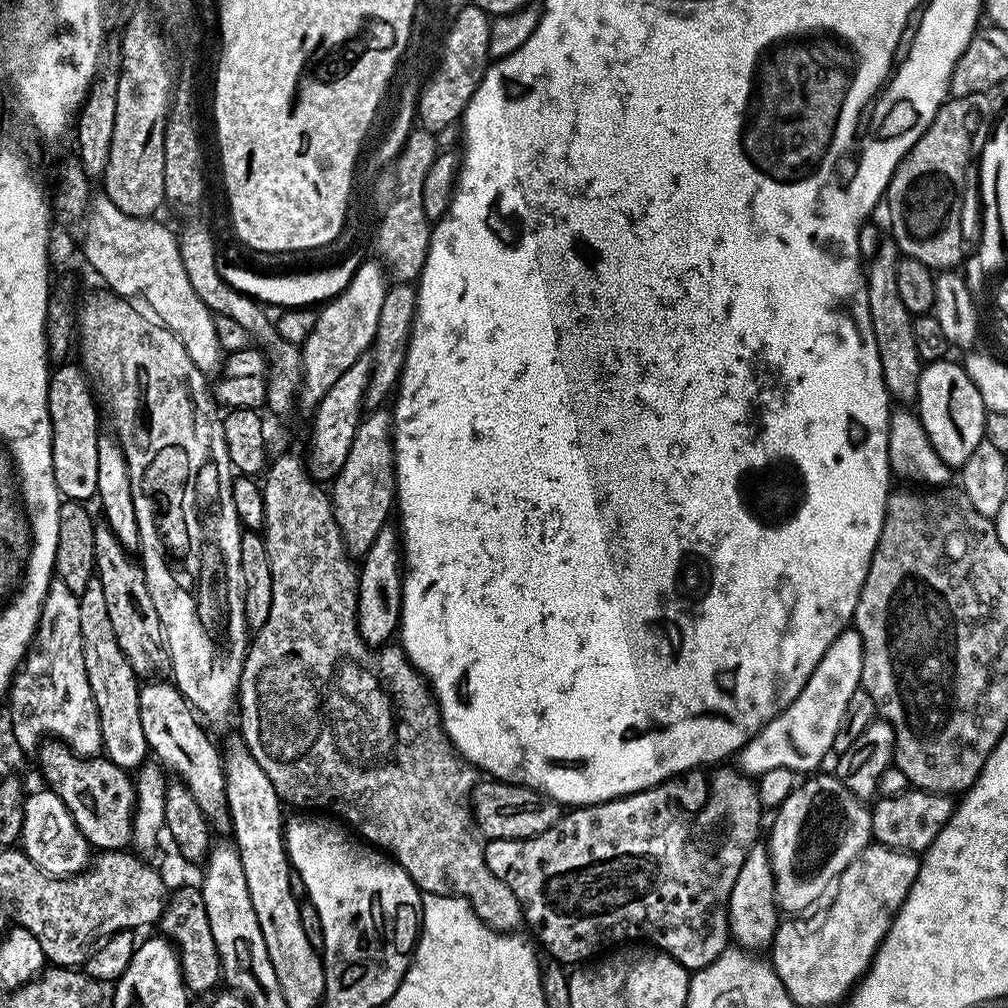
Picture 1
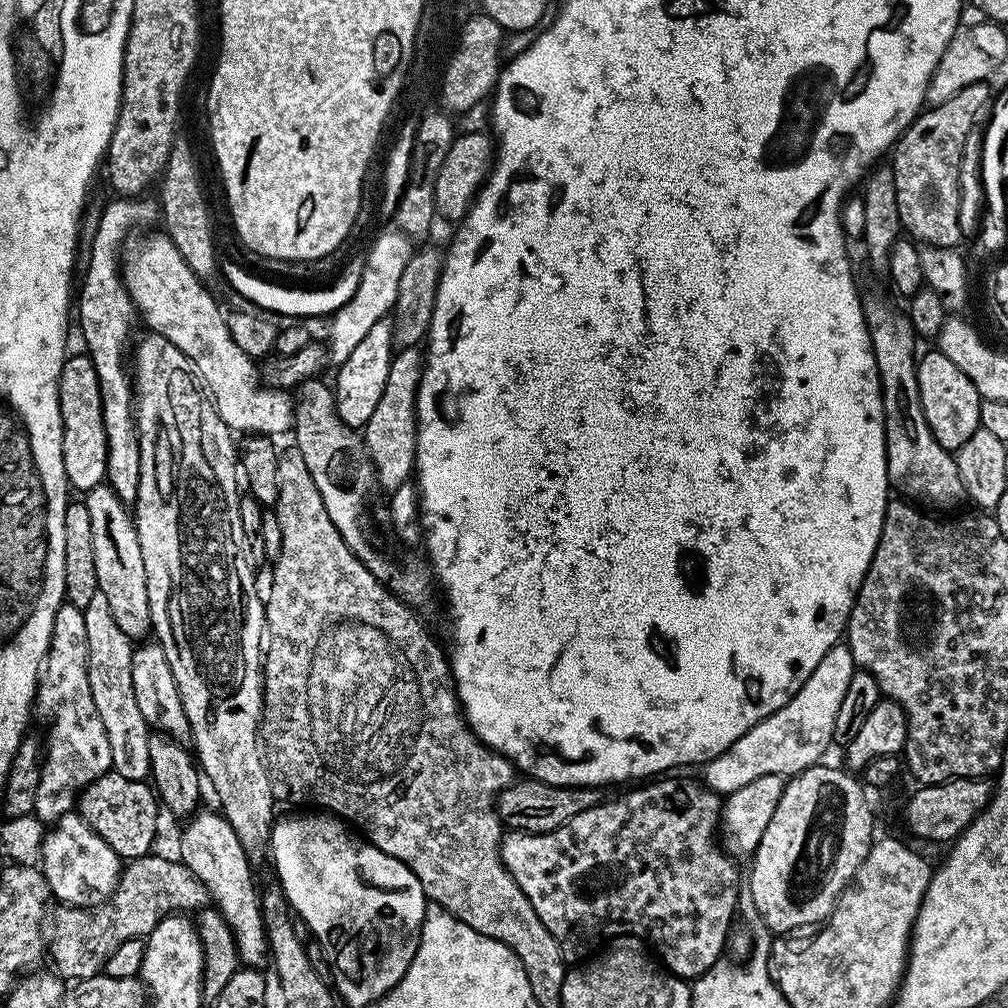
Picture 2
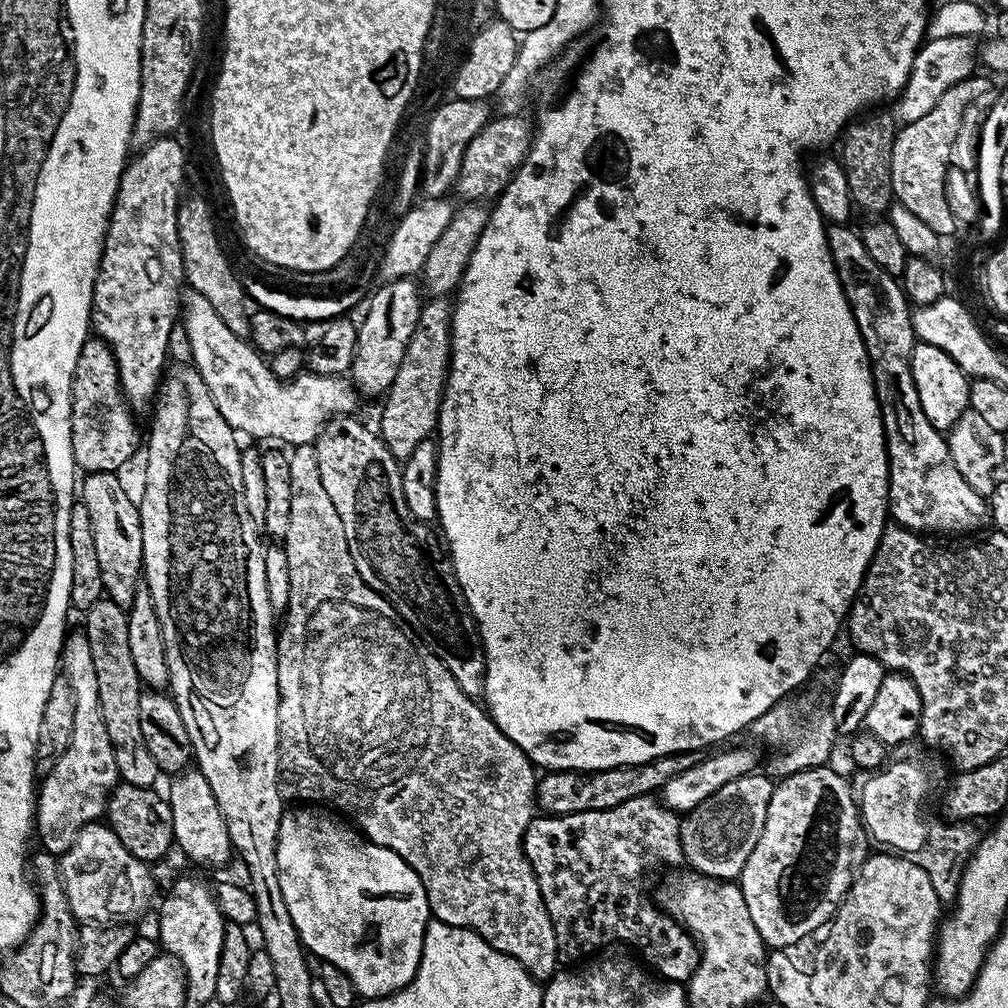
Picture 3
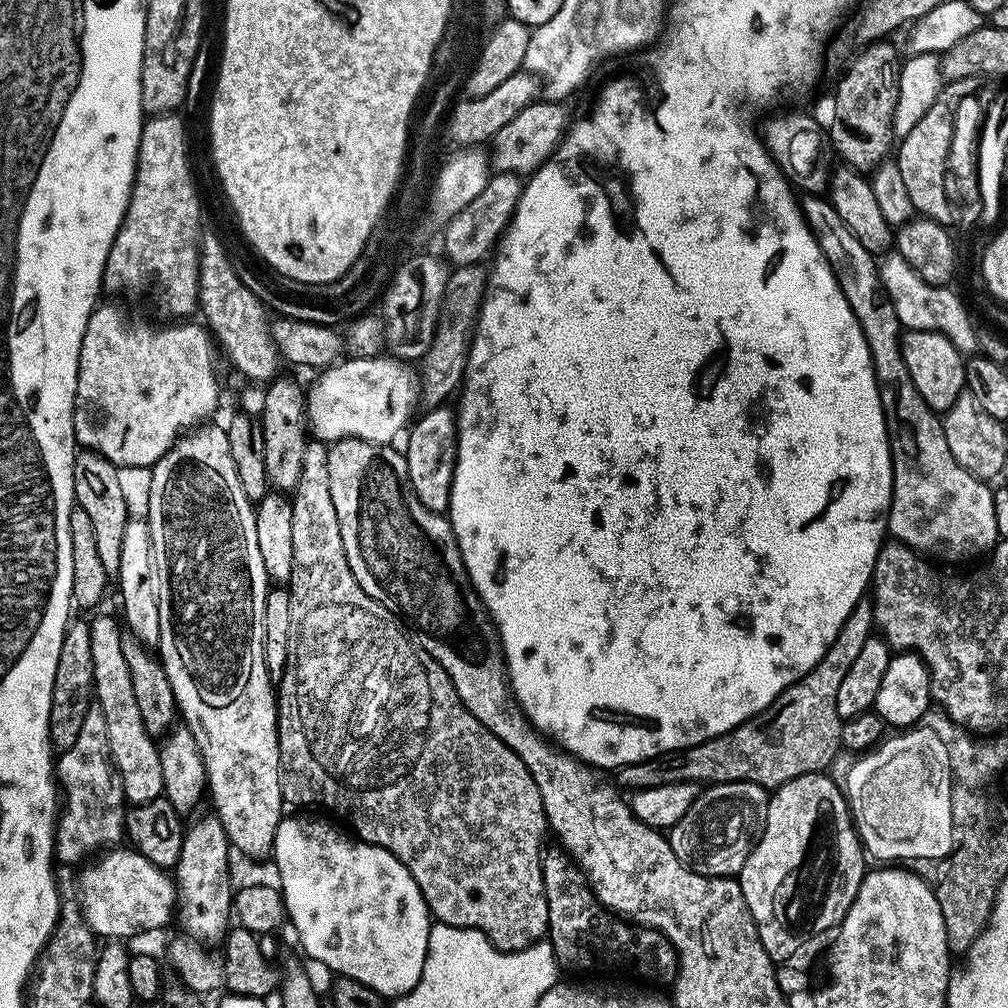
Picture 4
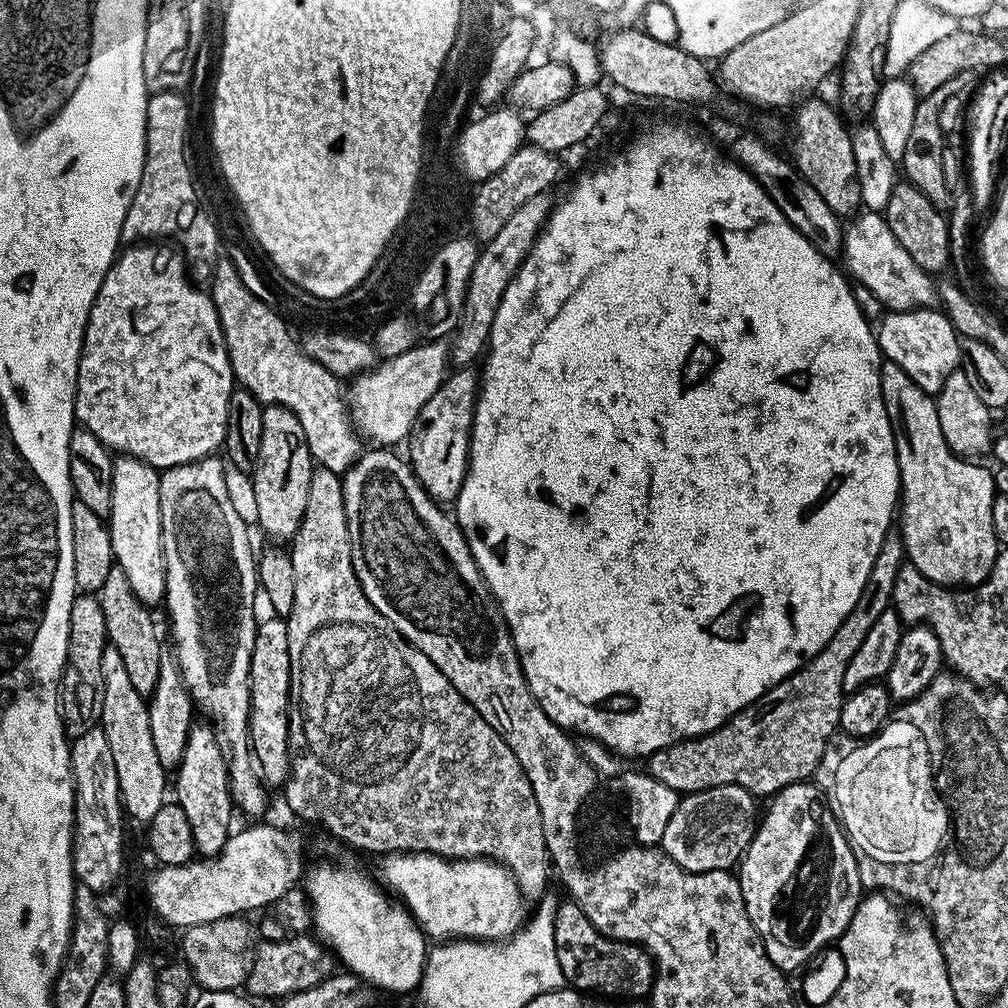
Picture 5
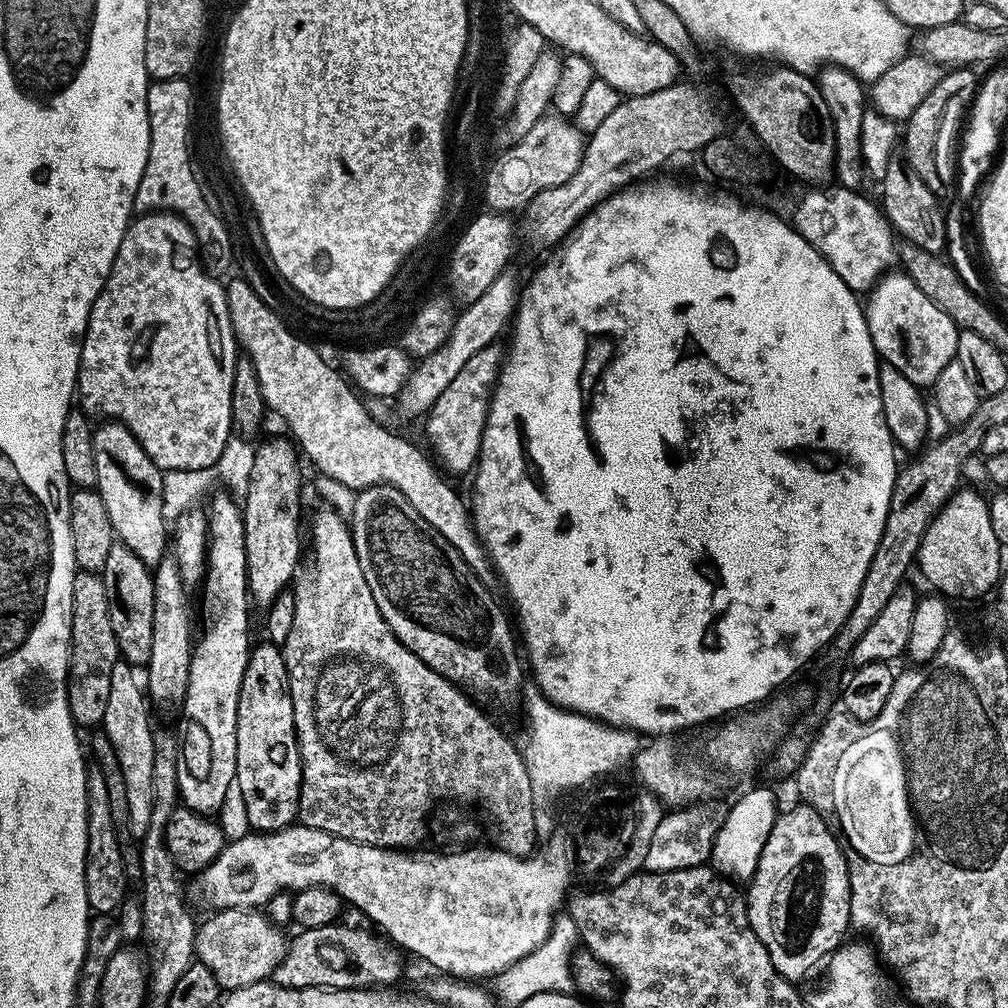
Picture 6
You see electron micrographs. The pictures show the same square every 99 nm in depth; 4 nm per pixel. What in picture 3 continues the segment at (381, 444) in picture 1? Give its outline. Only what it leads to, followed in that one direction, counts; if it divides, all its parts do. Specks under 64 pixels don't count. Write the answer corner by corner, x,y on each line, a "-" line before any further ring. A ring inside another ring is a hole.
433,296
421,307
418,326
410,336
406,354
402,354
398,374
394,374
394,382
383,397
378,435
398,462
410,458
414,446
435,433
436,415
440,412
444,383
448,381
448,363
452,360
453,305
448,296

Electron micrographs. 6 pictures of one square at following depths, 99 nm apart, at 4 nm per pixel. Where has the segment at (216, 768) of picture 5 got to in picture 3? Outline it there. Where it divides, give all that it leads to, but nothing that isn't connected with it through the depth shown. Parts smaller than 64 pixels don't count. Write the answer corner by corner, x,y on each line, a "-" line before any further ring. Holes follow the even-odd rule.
196,876
178,877
168,897
160,904
158,944
167,955
175,956
183,966
188,981
186,1000
189,1005
204,1004
215,997
225,923
212,896
212,888
204,885

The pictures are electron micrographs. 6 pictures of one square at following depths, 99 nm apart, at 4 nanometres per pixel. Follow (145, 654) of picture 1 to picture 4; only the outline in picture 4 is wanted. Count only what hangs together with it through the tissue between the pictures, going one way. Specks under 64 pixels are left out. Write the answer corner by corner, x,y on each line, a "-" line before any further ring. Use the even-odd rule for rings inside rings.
87,450
77,451
76,461
72,465
75,503
82,510
86,510
86,515
94,526
94,538
97,540
102,566
106,566
106,574
109,578
119,577
122,562
122,530
126,530
126,522
130,519
128,500
124,497
123,486
120,485
121,473
106,457

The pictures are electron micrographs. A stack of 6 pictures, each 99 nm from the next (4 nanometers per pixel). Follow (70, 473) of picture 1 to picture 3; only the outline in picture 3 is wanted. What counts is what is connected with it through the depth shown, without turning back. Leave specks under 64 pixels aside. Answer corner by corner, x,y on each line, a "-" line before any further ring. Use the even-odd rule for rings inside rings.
85,340
74,366
72,379
72,453
77,469
89,472
115,472
136,452
136,424
124,403
114,354
103,340

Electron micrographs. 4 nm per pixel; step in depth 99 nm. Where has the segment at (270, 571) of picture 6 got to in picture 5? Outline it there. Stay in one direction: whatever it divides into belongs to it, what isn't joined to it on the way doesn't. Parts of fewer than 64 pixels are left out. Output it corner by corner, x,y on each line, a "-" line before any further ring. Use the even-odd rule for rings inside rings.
280,404
267,405
262,414
258,458
250,475
255,501
258,502
258,528
273,536
276,539
273,541
291,541
299,530
300,520
306,514
306,498
310,498
313,471
314,461
306,442
306,432
296,415

